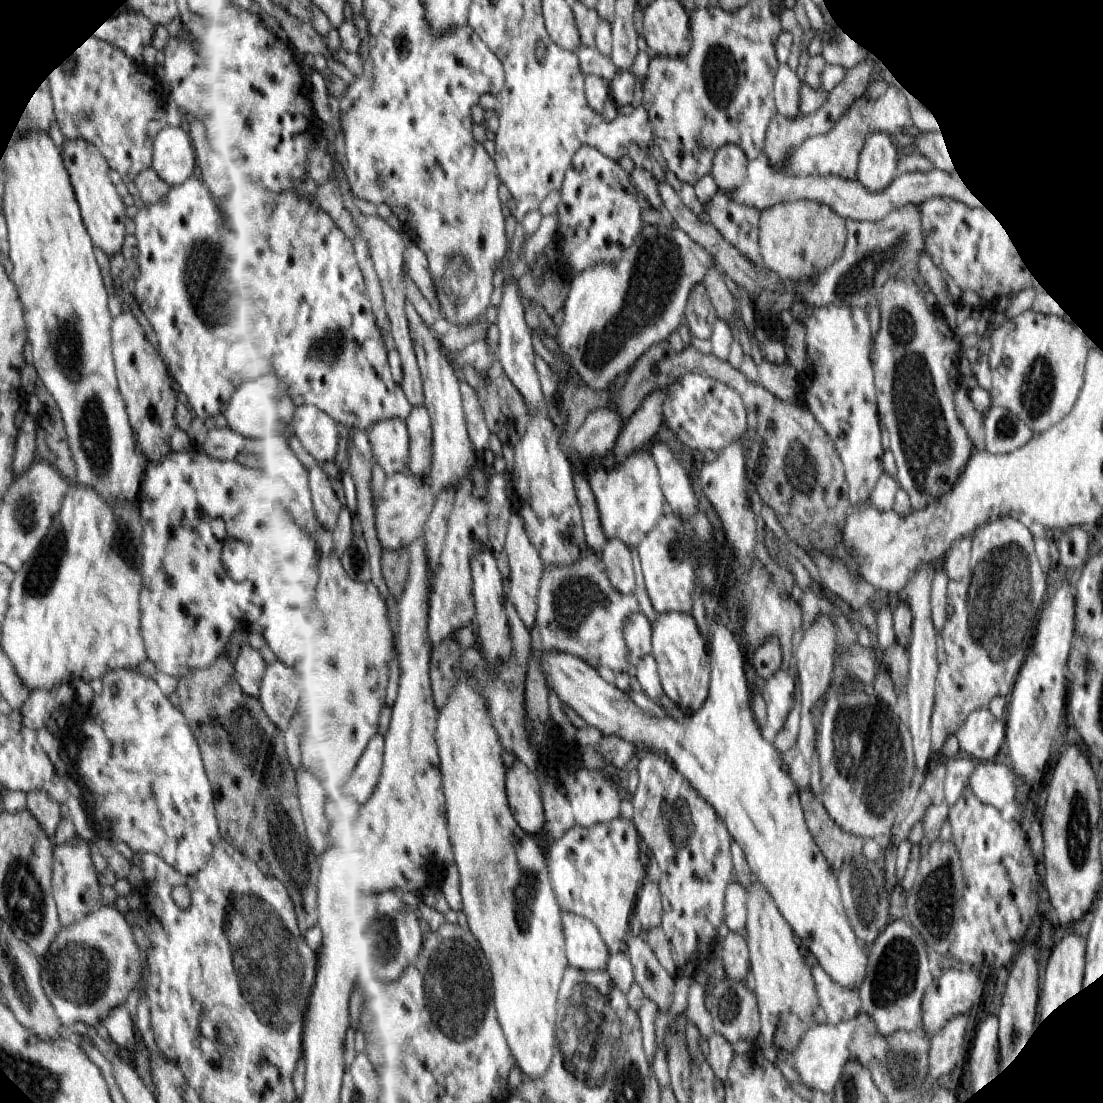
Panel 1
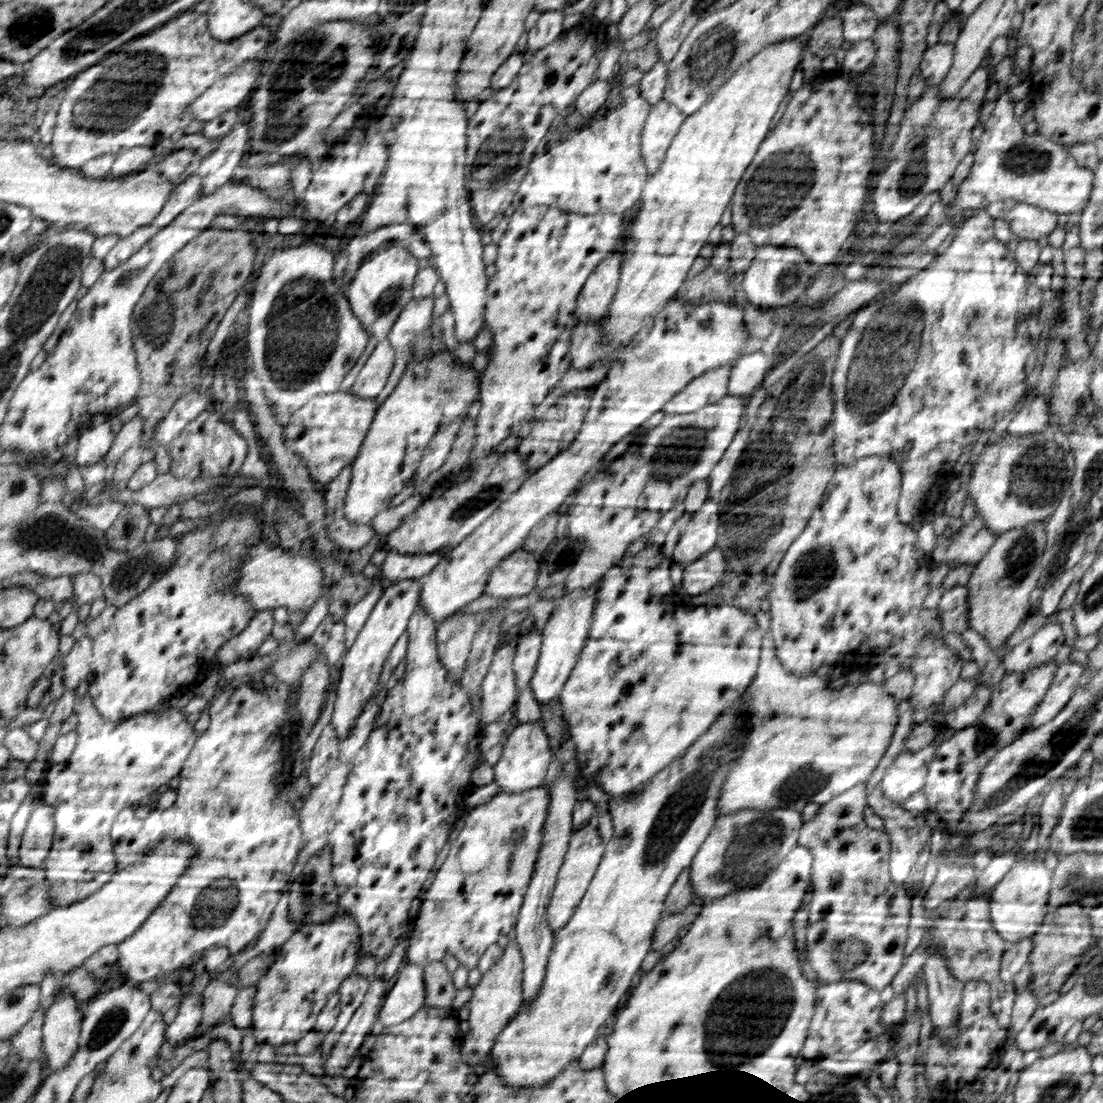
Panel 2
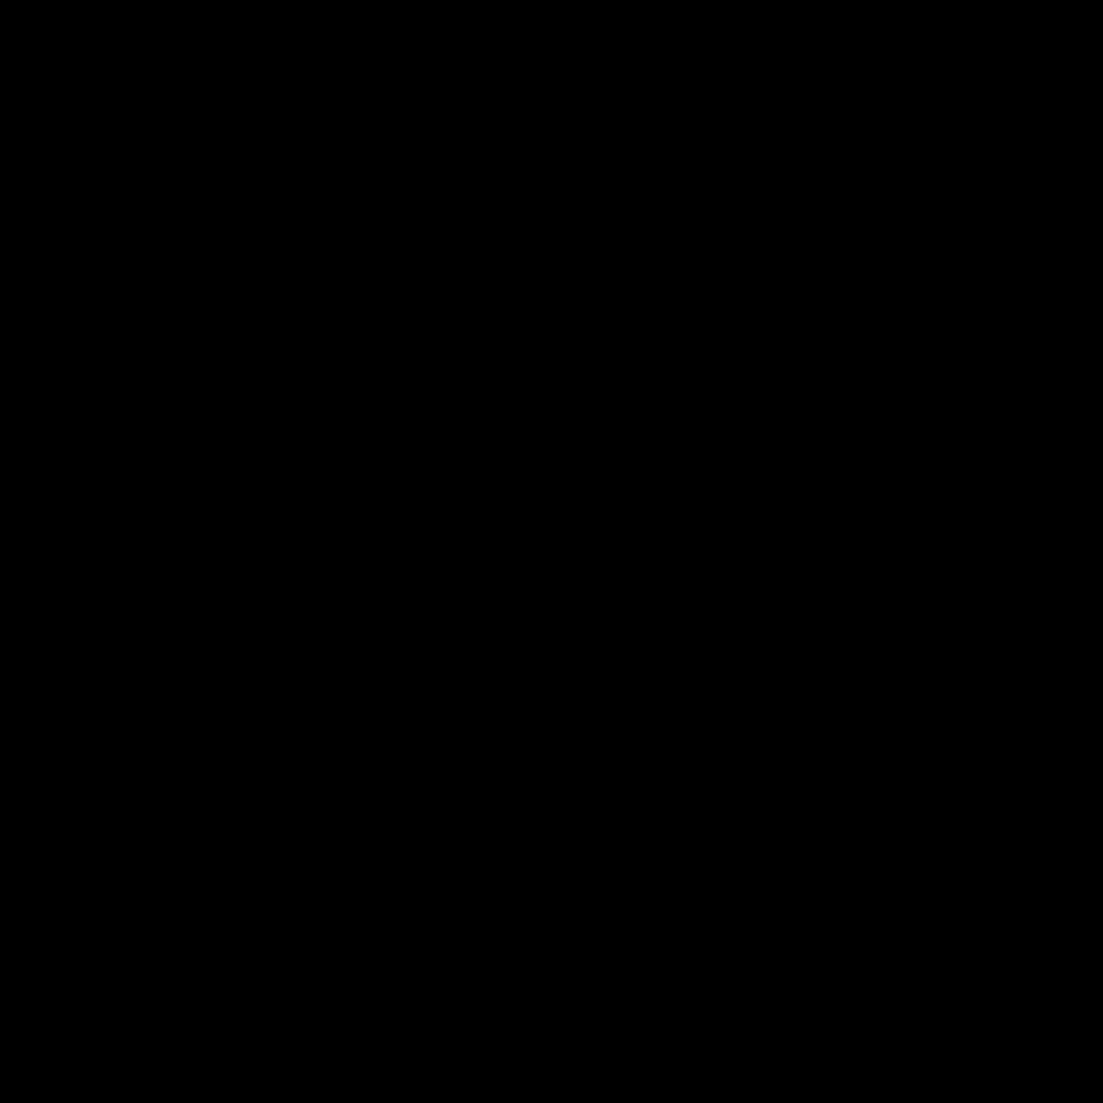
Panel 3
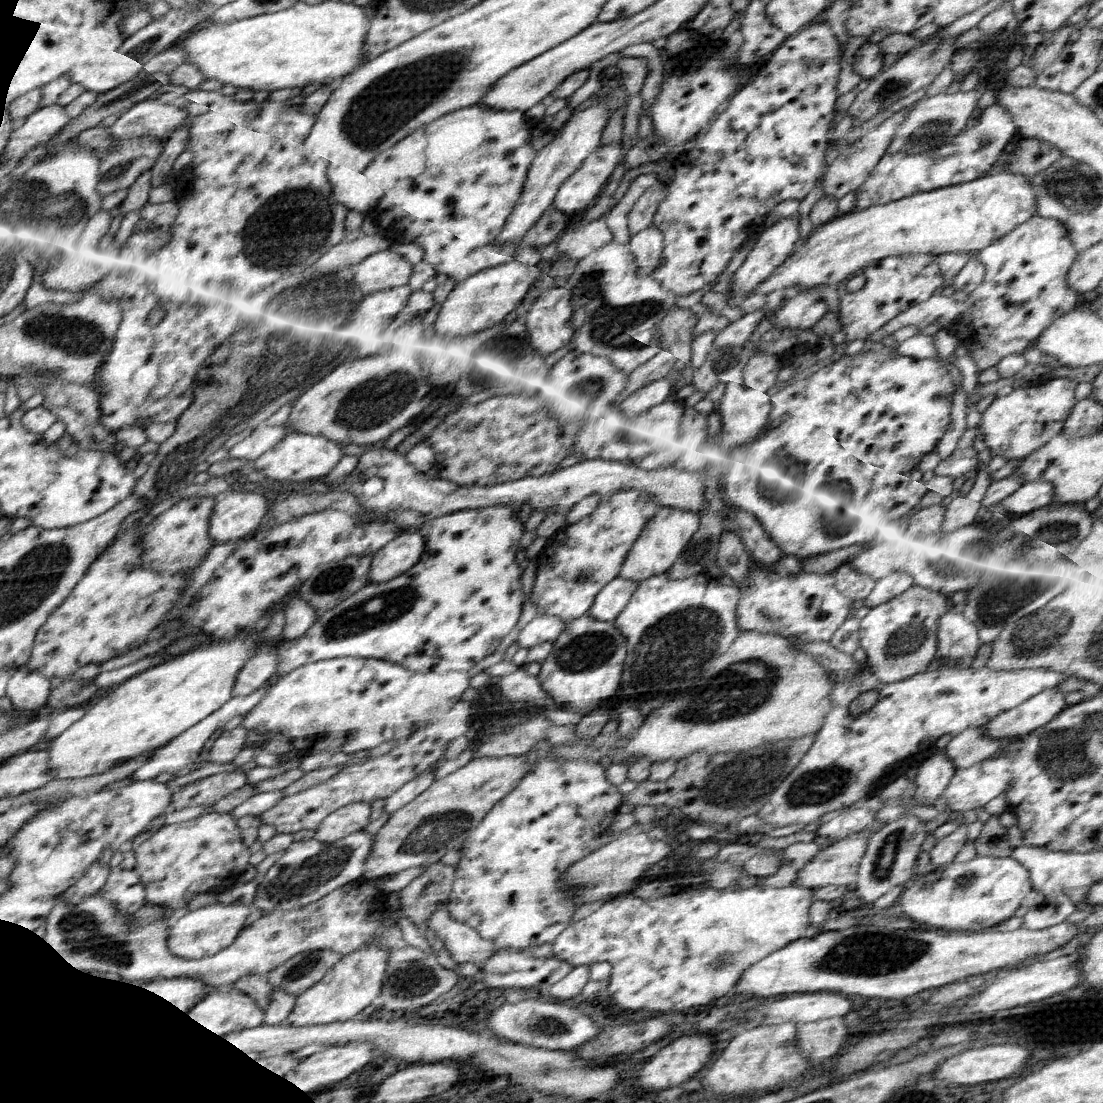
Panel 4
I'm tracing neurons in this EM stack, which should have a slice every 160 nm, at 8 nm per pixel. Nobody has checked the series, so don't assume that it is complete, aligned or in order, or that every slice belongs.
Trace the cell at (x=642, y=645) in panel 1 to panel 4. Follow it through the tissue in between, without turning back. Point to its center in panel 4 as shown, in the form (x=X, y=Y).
(x=545, y=627)

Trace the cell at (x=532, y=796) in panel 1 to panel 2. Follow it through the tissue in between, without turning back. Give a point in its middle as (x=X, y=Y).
(x=594, y=303)

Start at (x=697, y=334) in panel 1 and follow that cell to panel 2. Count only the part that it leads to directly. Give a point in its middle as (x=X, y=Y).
(x=127, y=533)

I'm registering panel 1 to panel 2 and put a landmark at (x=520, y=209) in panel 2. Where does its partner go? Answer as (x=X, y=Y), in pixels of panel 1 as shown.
(x=626, y=796)

